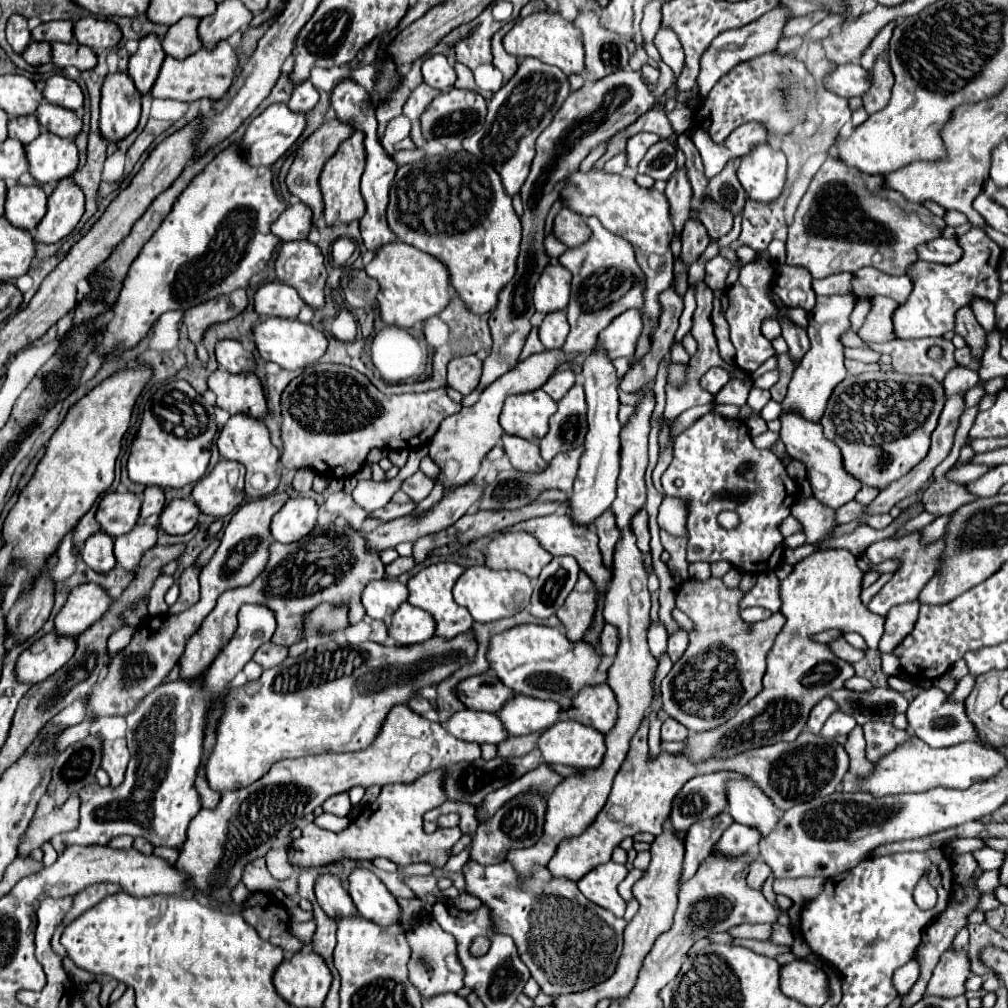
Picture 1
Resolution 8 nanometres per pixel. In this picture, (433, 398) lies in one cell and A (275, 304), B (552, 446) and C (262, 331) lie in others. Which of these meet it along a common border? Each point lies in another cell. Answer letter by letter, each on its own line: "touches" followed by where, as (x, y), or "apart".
A: apart
B: apart
C: touches (311, 364)

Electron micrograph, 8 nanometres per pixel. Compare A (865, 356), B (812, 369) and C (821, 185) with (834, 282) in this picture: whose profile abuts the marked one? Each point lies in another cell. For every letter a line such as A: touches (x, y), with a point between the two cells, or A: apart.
A: apart
B: touches (835, 294)
C: touches (833, 274)

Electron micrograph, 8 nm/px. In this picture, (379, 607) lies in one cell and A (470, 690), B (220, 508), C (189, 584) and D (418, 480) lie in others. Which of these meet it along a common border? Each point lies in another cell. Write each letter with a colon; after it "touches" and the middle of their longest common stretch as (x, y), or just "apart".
A: apart
B: apart
C: apart
D: apart

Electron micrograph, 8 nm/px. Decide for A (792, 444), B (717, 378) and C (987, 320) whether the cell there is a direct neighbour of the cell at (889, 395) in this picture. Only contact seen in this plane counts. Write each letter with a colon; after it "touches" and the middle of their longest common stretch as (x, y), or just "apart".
A: touches (841, 454)
B: apart
C: apart

